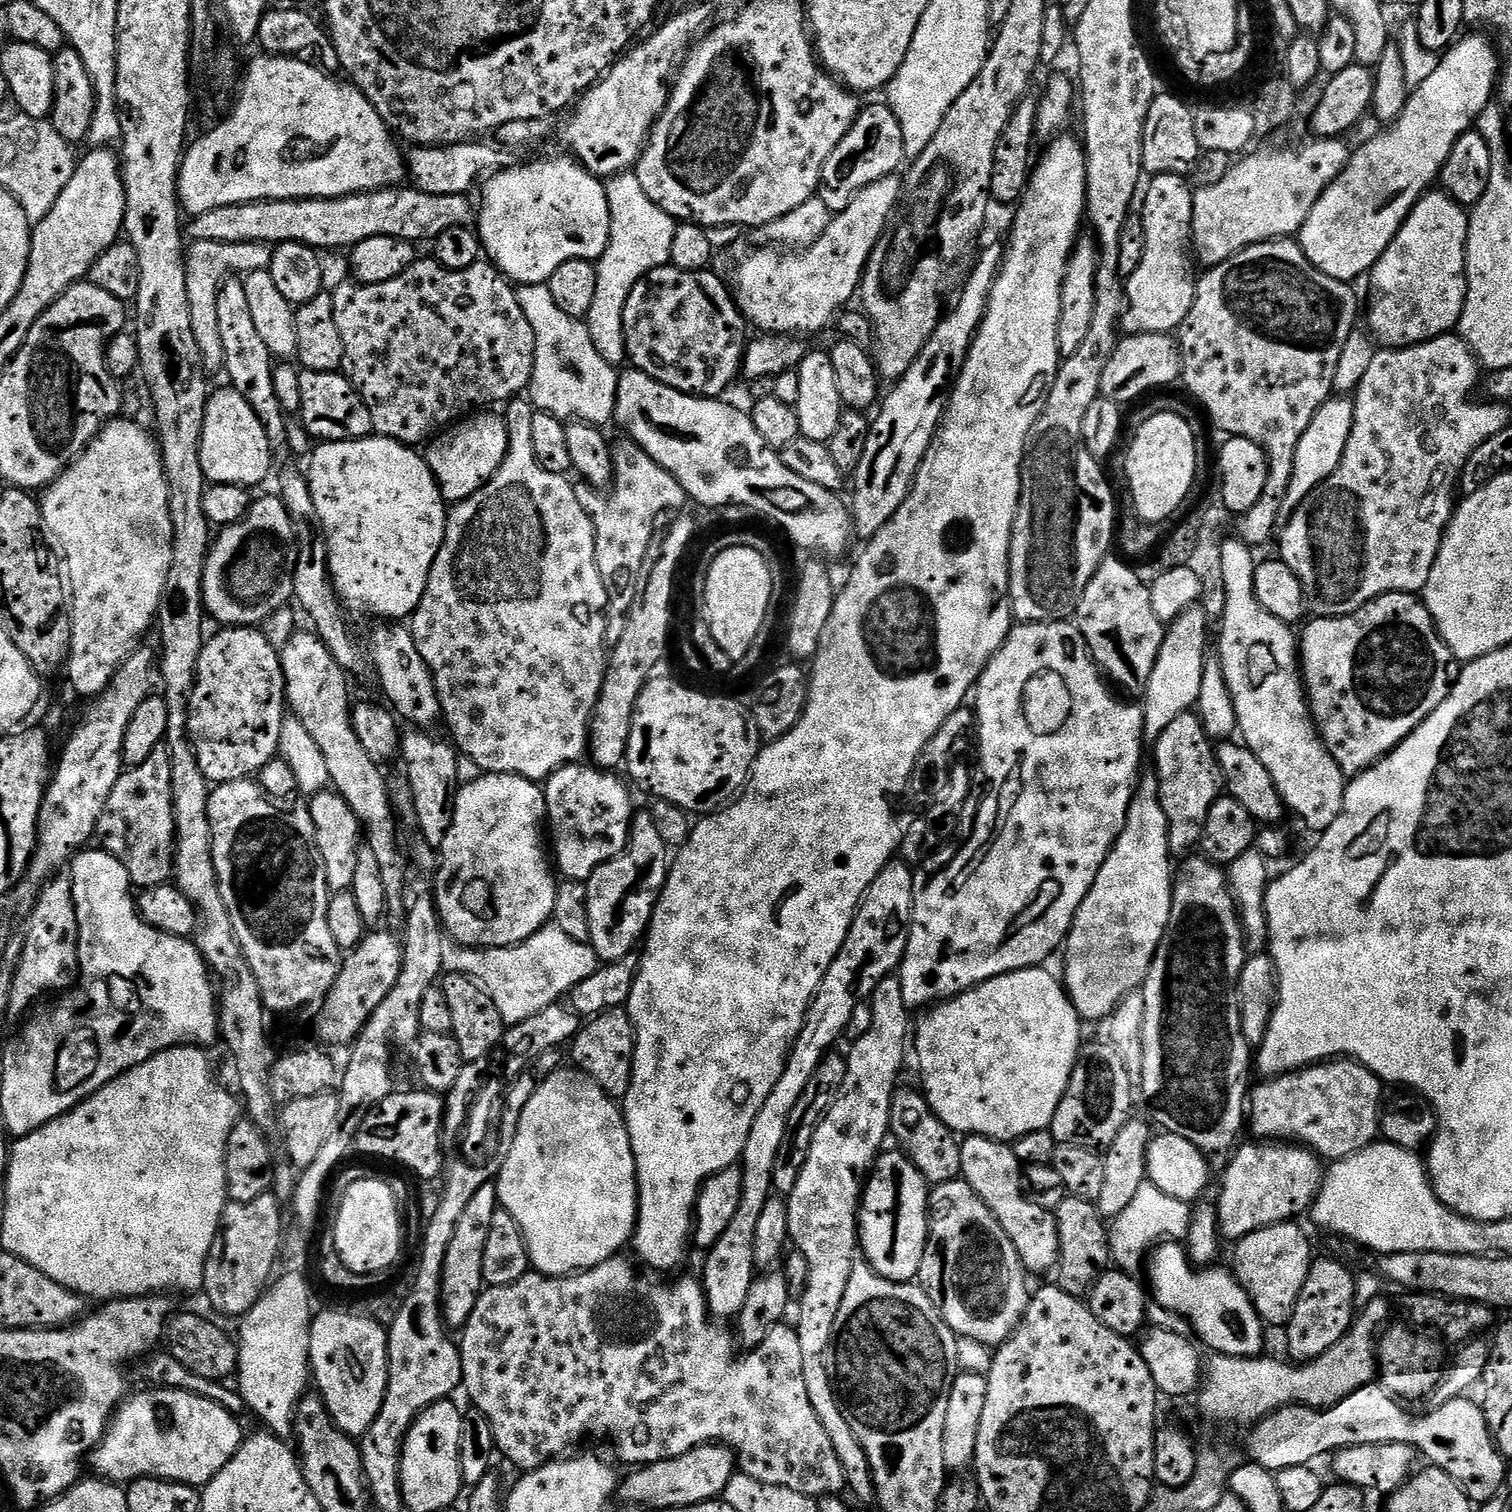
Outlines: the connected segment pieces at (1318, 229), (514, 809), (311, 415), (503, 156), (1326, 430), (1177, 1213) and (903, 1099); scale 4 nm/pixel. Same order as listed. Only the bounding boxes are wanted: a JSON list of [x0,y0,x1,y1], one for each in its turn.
[[1298,35,1502,282],[434,772,558,948],[298,371,373,442],[406,142,510,196],[1282,398,1354,514],[1108,1182,1192,1273],[890,1087,961,1185]]

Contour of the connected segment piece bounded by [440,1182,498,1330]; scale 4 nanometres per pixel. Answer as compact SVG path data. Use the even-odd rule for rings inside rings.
M490 1182L486 1186L482 1186L482 1190L477 1190L474 1198L470 1198L466 1211L462 1213L462 1218L458 1222L457 1228L454 1229L454 1238L450 1238L442 1274L442 1290L440 1291L444 1323L449 1329L463 1329L478 1302L480 1293L486 1287L482 1274L482 1254L486 1250L486 1238L490 1235L490 1222L493 1221L496 1211L498 1211L496 1185Z

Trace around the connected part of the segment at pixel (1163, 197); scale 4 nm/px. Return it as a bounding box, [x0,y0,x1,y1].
[1121,175,1198,335]

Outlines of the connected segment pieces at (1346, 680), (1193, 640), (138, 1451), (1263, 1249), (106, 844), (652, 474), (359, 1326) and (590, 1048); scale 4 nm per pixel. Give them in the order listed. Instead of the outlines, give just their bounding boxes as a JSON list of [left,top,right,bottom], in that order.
[[1298,592,1454,778],[1142,591,1223,742],[90,1387,242,1486],[1235,1222,1314,1326],[95,743,176,889],[576,438,686,638],[310,1311,388,1438],[571,1011,636,1098]]

